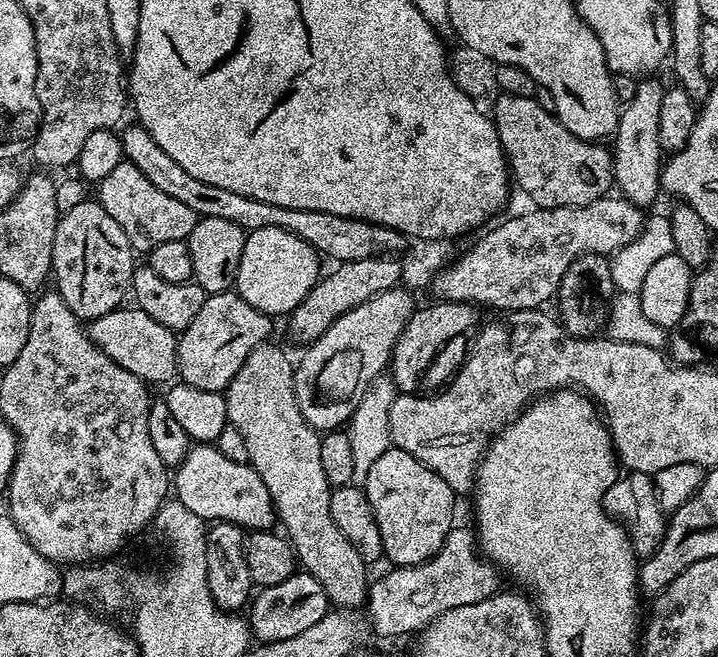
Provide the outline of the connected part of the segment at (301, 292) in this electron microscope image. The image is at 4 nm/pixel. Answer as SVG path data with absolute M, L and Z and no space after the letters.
M266 226L262 230L254 230L245 235L242 246L242 262L238 262L234 290L242 299L250 302L250 306L254 306L254 310L258 310L270 318L277 318L276 316L284 318L304 301L306 294L310 294L316 281L320 279L322 275L320 263L322 260L318 253L302 238L298 238L298 234L292 234L278 226Z

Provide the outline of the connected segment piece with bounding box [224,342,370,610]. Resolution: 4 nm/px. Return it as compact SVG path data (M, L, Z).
M272 343L259 344L242 362L242 366L228 384L224 392L228 423L234 425L238 434L242 434L242 439L246 441L248 463L258 474L258 478L266 482L266 490L270 490L279 527L288 543L296 549L299 567L318 578L322 590L326 590L329 605L340 610L363 609L368 599L369 565L363 554L348 541L346 534L338 530L334 517L330 514L332 488L326 482L326 473L322 470L321 433L311 428L306 418L302 418L302 410L298 410L294 360L291 360L278 345Z

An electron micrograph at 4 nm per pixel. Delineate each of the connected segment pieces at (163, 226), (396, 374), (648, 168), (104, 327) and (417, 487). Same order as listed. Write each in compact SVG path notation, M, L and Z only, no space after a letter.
M124 159L114 166L114 170L98 182L98 188L98 201L106 213L122 226L123 233L137 253L147 254L154 246L162 246L162 242L187 240L194 230L198 219L196 212L183 202L178 202L178 198L162 194L162 190L158 190L158 186L154 186L154 182L150 182L150 178L146 178L146 174L142 174L142 170L138 170L138 166L129 160Z
M436 300L431 303L425 308L424 305L417 307L416 311L412 313L410 322L406 322L406 330L402 330L402 334L396 340L396 345L392 351L390 379L397 389L404 394L412 394L417 391L416 383L419 382L420 375L431 366L432 359L451 340L466 335L468 331L471 333L477 327L477 309L473 305L450 302L449 300Z
M656 78L641 79L634 90L634 98L630 98L630 102L621 107L620 121L614 133L616 145L610 148L615 191L642 210L648 210L655 202L656 195L662 192L662 149L658 138L658 118L666 88L652 79Z
M121 306L108 314L91 321L86 328L88 337L102 349L122 370L130 370L139 380L149 386L168 386L177 379L178 350L177 333L172 332L162 322L154 322L150 314L135 306Z
M390 446L386 450L386 454L382 454L382 458L378 458L378 462L374 462L374 466L370 466L370 474L366 474L362 487L370 502L370 510L374 510L378 530L382 534L384 556L392 559L391 563L395 567L405 568L421 564L434 554L438 554L442 542L446 542L448 533L454 527L452 515L456 512L458 496L457 493L450 490L450 486L446 486L446 482L442 482L442 478L438 478L438 474L434 474L434 470L430 470L422 462L418 462L418 458L406 454L406 450Z

